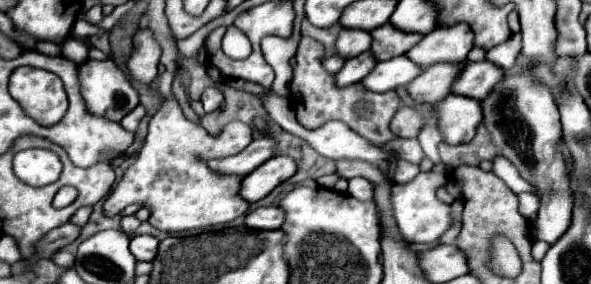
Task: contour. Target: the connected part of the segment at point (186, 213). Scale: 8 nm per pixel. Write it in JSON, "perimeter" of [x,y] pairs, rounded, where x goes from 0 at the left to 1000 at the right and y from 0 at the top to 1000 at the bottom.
{"perimeter":[[[288,331],[267,394],[254,415],[247,500],[234,563],[213,599],[206,641],[186,676],[176,711],[179,754],[200,754],[217,718],[237,711],[254,732],[254,789],[277,817],[311,817],[342,796],[389,782],[420,746],[420,711],[403,690],[409,627],[369,627],[355,613],[352,563],[403,542],[426,500],[426,451],[409,430],[389,430],[372,479],[355,479],[342,444],[325,437],[308,401],[294,331]]]}

